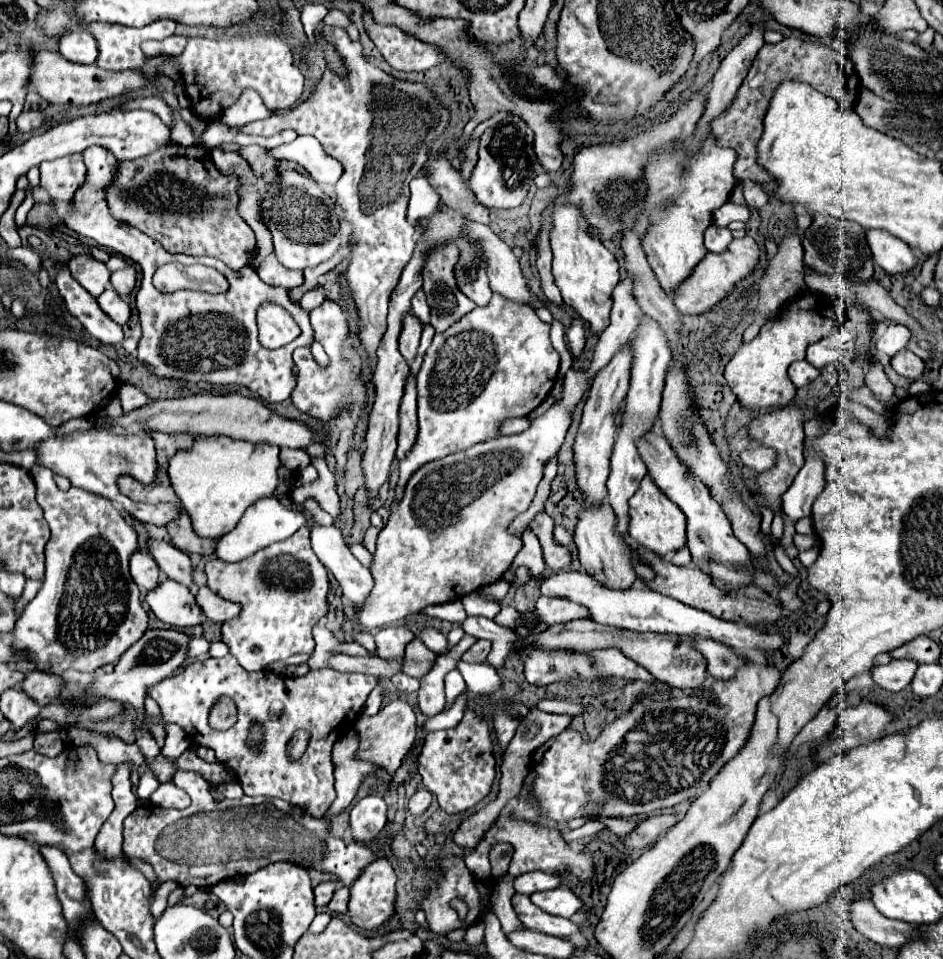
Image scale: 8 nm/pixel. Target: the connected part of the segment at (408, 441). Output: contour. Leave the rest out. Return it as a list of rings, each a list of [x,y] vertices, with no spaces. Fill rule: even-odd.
[[[410,376],[406,382],[402,406],[400,406],[400,432],[398,432],[398,450],[396,458],[404,458],[408,450],[412,450],[418,434],[418,418],[416,418],[416,380]]]

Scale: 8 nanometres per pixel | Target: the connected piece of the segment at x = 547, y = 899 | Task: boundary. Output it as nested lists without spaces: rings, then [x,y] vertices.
[[[556,888],[556,890],[548,890],[548,892],[536,892],[536,894],[530,896],[530,900],[538,908],[542,908],[544,912],[554,914],[554,916],[564,916],[564,918],[570,918],[582,906],[580,898],[574,892],[566,890],[566,888]]]

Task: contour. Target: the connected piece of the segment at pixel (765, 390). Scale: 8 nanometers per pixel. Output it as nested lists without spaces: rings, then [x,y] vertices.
[[[802,296],[796,302],[792,302],[780,318],[766,322],[760,330],[760,334],[748,342],[742,344],[734,358],[726,364],[724,378],[732,392],[736,394],[738,404],[748,410],[774,410],[774,408],[784,408],[794,396],[796,396],[796,386],[790,382],[786,370],[792,362],[804,360],[806,348],[812,342],[818,342],[830,332],[830,326],[824,322],[824,318],[818,312],[818,296]]]

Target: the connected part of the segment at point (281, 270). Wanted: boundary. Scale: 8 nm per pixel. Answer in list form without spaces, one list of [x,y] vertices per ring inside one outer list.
[[[274,254],[266,256],[262,260],[262,264],[258,266],[258,276],[272,286],[286,287],[289,289],[296,288],[302,285],[304,278],[302,278],[302,270],[288,270],[284,268]]]

